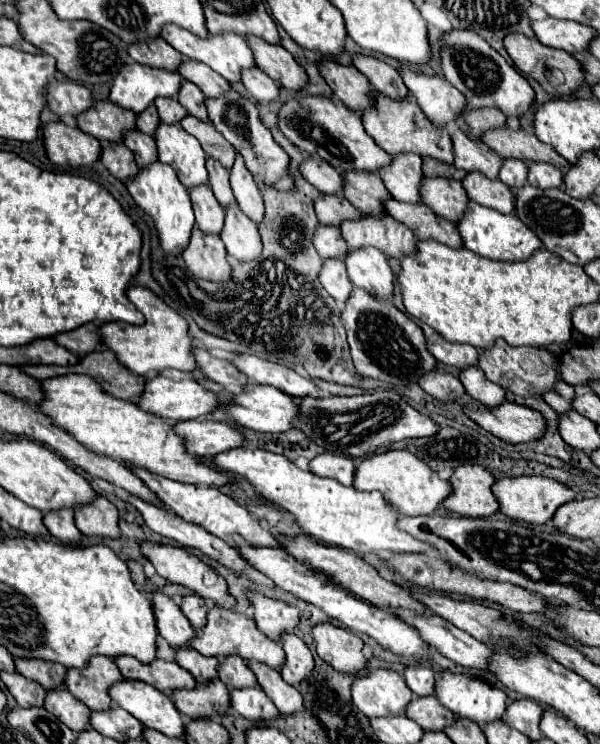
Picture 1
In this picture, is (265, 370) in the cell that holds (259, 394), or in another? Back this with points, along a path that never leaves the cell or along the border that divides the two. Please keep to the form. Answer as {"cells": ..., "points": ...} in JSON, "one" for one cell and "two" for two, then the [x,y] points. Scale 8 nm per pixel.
{"cells":"two","points":[[252,384],[269,385],[272,387],[276,387],[276,389],[280,389],[280,391],[283,391],[285,394],[291,395],[292,397],[298,399]]}

